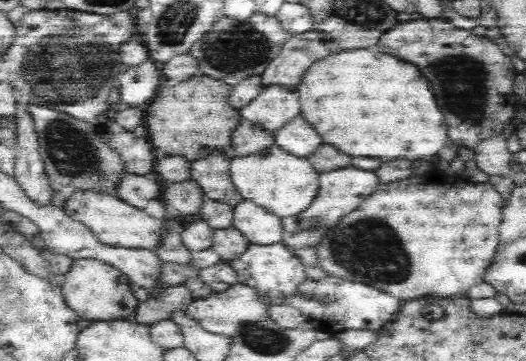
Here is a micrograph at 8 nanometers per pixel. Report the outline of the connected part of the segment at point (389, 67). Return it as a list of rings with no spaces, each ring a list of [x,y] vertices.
[[[377,47],[353,49],[329,55],[319,63],[313,63],[295,89],[301,101],[301,115],[315,127],[323,143],[333,145],[351,157],[375,157],[381,161],[393,159],[433,159],[439,155],[447,141],[447,125],[439,111],[427,81],[421,77],[415,65],[403,63],[391,55],[381,53]]]

